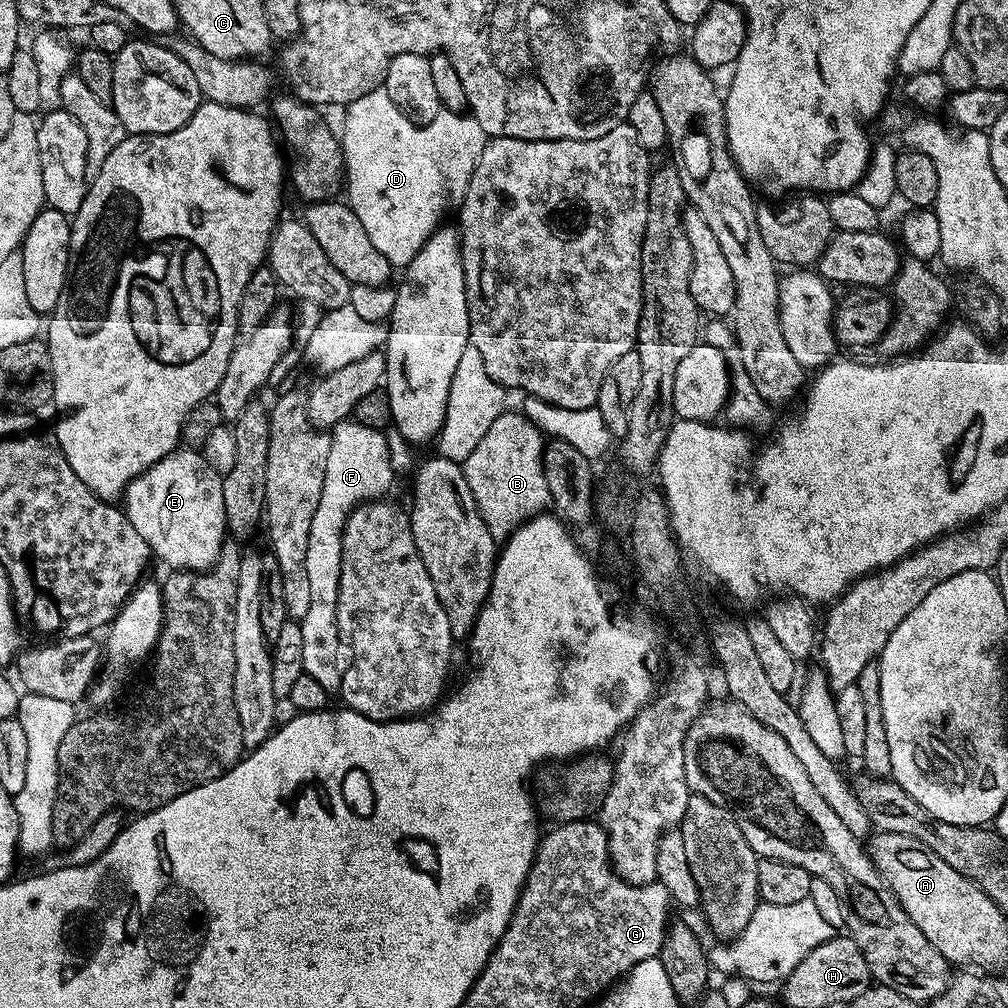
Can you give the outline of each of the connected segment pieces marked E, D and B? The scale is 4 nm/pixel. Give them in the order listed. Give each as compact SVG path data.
M178 448L160 459L125 488L124 509L134 530L144 538L148 549L175 571L207 571L220 556L227 535L220 475L195 449Z
M383 87L370 94L362 94L347 105L342 131L344 170L346 173L346 203L358 214L358 222L382 254L386 254L393 266L406 266L422 250L432 233L441 227L440 215L448 204L448 183L457 180L460 186L467 185L474 174L474 166L488 145L490 137L471 114L441 110L428 125L416 125L390 100Z
M525 395L523 399L525 417L511 410L501 412L498 418L494 418L490 430L486 430L482 442L474 446L474 454L470 454L470 458L466 458L462 465L466 482L474 494L474 502L490 534L498 542L507 540L512 531L527 520L549 511L552 499L542 466L546 437L570 442L574 450L593 462L599 461L599 456L614 444L614 438L606 430L606 422L602 422L602 414L595 406L566 410L562 406L539 400L537 396Z

